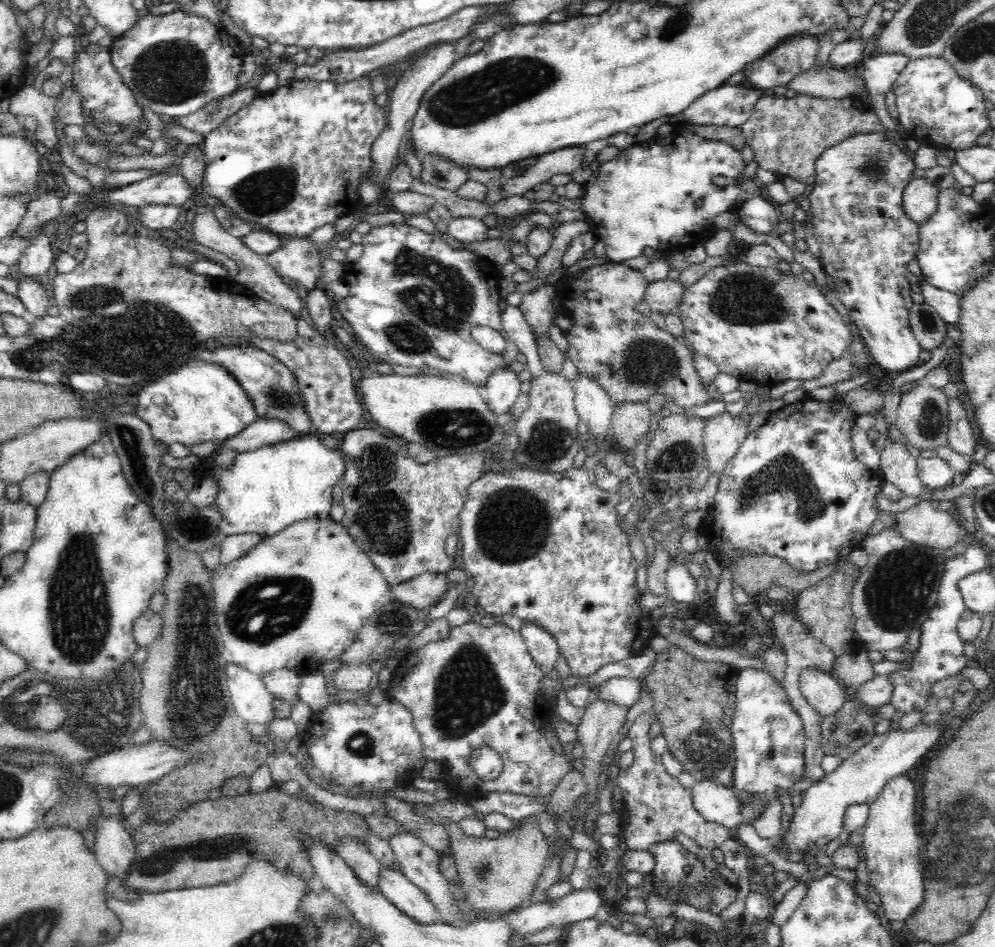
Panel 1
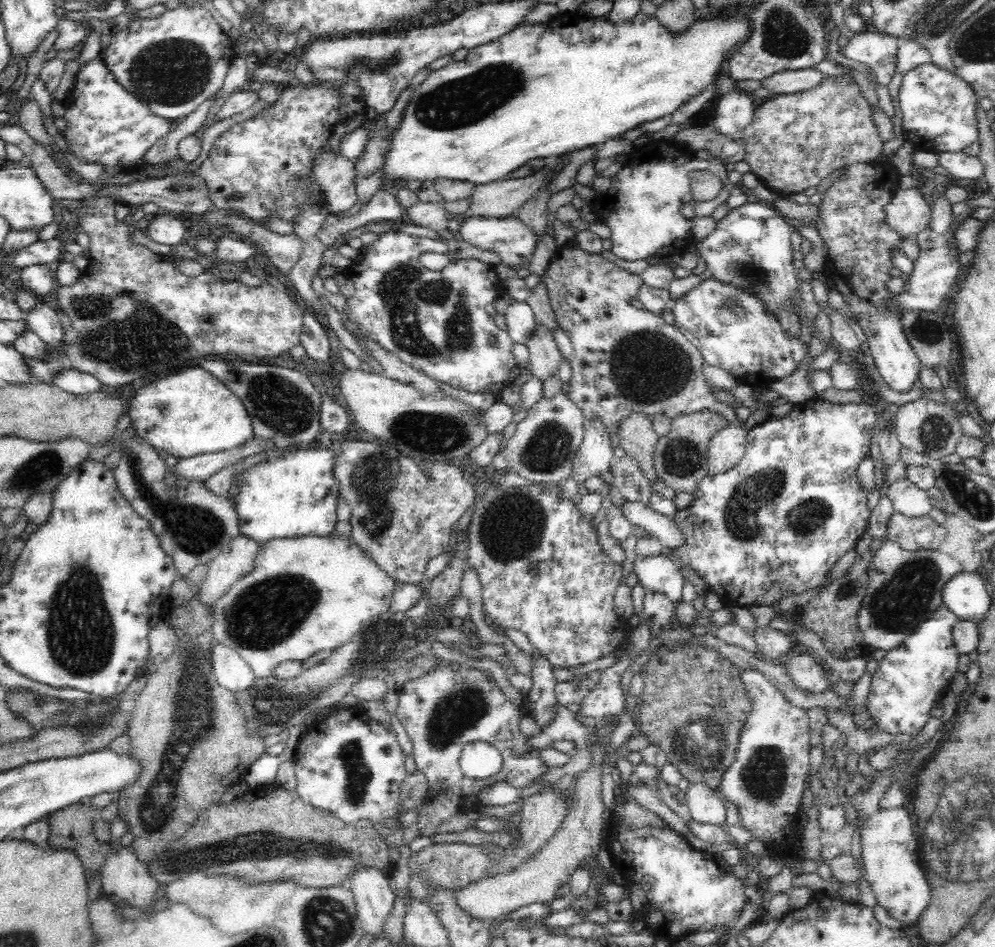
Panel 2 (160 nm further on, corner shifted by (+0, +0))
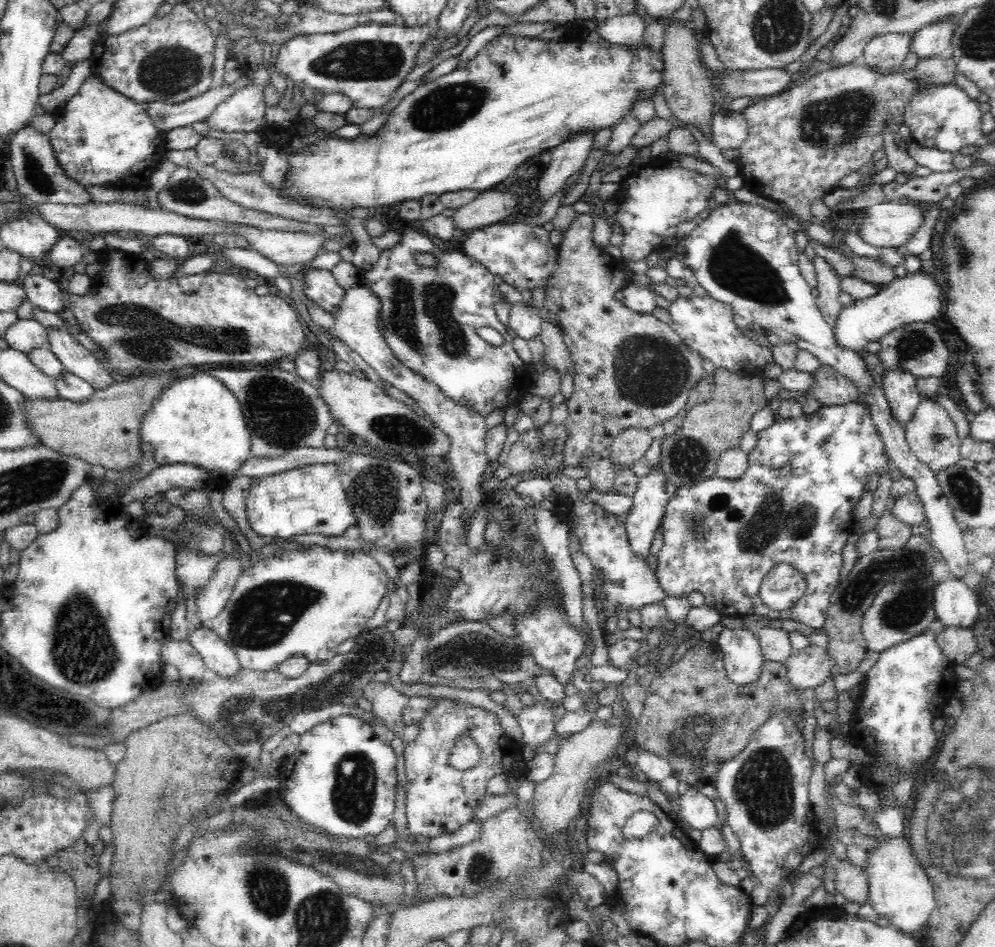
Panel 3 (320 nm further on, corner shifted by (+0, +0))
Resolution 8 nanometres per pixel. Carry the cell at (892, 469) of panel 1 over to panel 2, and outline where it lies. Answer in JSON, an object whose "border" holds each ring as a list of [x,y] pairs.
{"border":[[[906,478],[896,484],[888,485],[888,498],[892,503],[892,510],[908,518],[926,516],[931,510],[926,491],[917,488]]]}

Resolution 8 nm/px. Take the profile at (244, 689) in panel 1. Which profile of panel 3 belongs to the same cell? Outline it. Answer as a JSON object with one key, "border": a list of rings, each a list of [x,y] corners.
{"border":[[[209,625],[193,626],[187,640],[202,657],[209,675],[234,676],[242,669],[236,653]]]}

